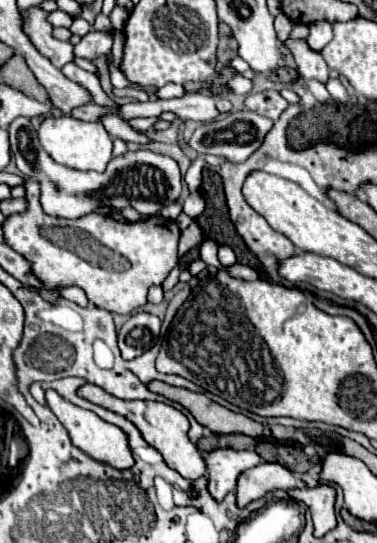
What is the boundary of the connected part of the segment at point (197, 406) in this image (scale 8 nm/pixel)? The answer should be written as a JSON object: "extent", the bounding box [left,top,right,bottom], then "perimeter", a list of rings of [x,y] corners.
{"extent":[149,382,313,446],"perimeter":[[[151,382],[151,384],[149,384],[149,390],[155,392],[155,394],[163,394],[165,398],[169,398],[169,400],[173,400],[173,402],[179,402],[183,408],[187,408],[187,410],[195,416],[195,420],[197,420],[201,426],[209,428],[209,430],[215,432],[215,434],[233,434],[233,432],[239,432],[239,434],[247,434],[247,436],[253,436],[253,438],[269,438],[269,436],[271,436],[271,438],[277,438],[277,440],[295,440],[295,442],[299,442],[299,444],[303,444],[303,446],[313,444],[311,438],[309,438],[303,430],[285,428],[285,426],[269,426],[269,424],[255,422],[255,420],[247,418],[245,414],[237,414],[237,412],[227,410],[225,406],[221,406],[221,404],[209,400],[205,394],[199,394],[199,392],[191,392],[191,390],[185,390],[185,388],[175,388],[175,386],[169,386],[169,384],[165,384],[165,382]]]}

